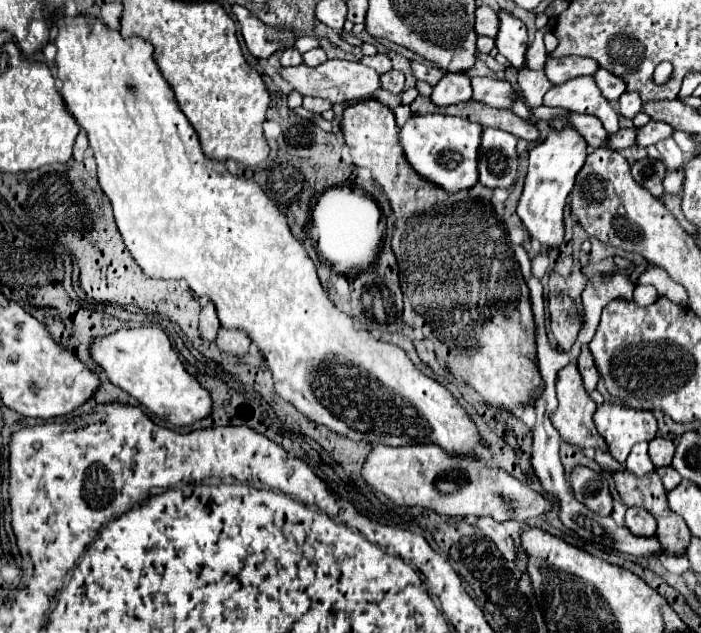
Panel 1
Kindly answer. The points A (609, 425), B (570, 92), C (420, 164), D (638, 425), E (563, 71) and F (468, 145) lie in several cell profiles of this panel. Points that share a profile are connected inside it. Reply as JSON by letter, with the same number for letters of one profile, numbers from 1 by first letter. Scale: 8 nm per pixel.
{"A":1,"B":2,"C":3,"D":1,"E":4,"F":3}

